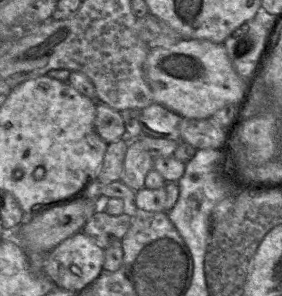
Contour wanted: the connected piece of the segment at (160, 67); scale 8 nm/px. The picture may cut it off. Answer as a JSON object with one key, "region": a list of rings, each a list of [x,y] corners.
{"region":[[[182,39],[175,45],[150,50],[145,74],[154,102],[185,119],[209,119],[218,110],[236,104],[242,97],[245,79],[235,71],[223,44],[203,39]]]}

